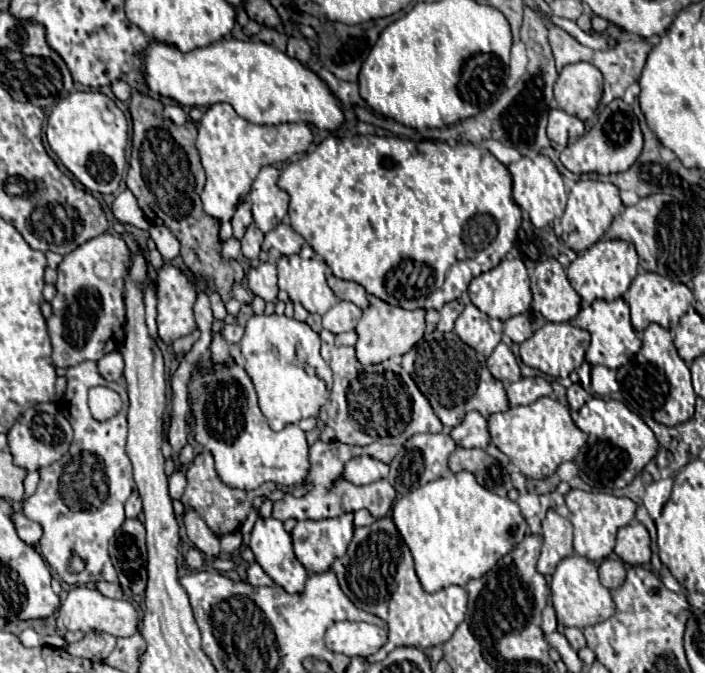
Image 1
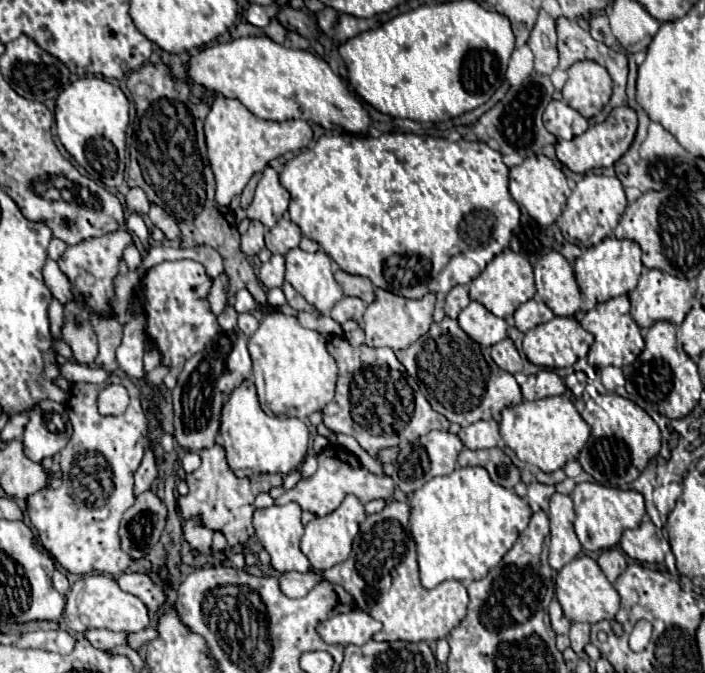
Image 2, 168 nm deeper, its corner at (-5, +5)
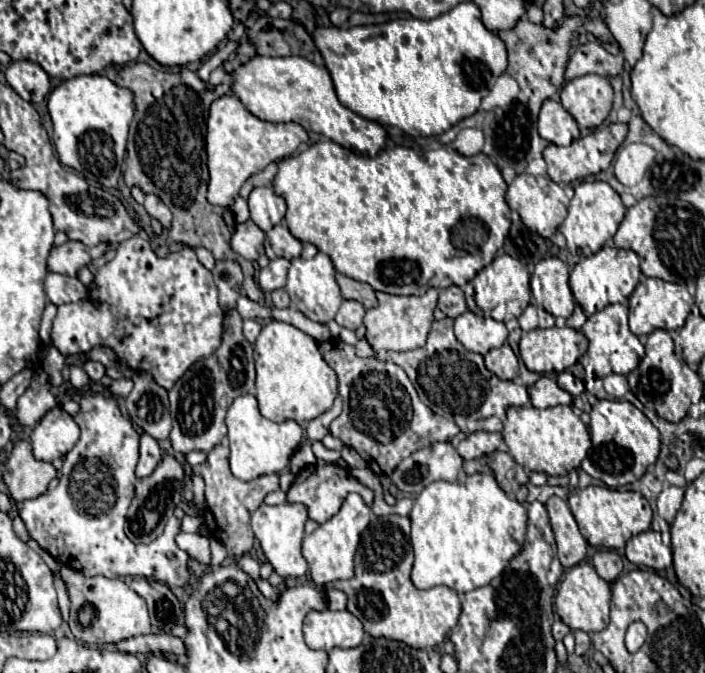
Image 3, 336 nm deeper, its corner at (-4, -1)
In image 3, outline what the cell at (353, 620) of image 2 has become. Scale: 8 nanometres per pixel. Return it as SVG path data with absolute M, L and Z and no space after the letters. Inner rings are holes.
M334 610L310 612L304 620L304 638L306 638L306 644L312 650L330 652L334 646L338 646L338 648L356 648L356 646L360 646L360 642L364 638L364 626L348 610L342 610L342 612L334 612Z

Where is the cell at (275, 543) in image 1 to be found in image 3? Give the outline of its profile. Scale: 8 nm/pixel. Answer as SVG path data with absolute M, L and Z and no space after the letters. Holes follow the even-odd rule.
M262 504L252 514L252 530L262 546L266 560L272 564L274 572L282 578L302 578L308 570L308 564L300 552L302 538L304 538L304 522L308 520L304 504L280 504L280 506L266 506Z

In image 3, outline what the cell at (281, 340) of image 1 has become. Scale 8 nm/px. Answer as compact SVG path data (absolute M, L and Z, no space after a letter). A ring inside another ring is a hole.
M268 322L254 343L256 400L260 414L272 422L308 422L326 412L336 398L336 372L324 362L312 336L286 322Z

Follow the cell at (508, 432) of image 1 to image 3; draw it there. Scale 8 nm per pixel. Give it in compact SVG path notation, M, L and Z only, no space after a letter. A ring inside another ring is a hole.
M518 406L508 410L502 430L508 454L524 468L544 472L548 476L564 476L578 468L590 450L590 434L586 424L572 412L570 406L554 406L538 410L534 406Z

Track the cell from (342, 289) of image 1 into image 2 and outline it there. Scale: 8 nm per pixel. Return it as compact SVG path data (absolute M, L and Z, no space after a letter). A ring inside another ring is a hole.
M337 270L335 272L335 280L341 284L343 292L347 296L357 296L361 298L363 302L371 304L375 300L375 292L373 292L373 284L369 278L363 278L363 276L353 276L353 274L347 274L343 270Z

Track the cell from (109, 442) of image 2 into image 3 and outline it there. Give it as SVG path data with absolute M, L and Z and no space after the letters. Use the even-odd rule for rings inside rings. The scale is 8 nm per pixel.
M86 392L80 398L80 410L74 414L74 422L80 426L80 438L64 456L58 486L34 500L22 502L20 518L30 536L54 560L84 576L146 576L168 586L186 586L188 554L174 542L184 518L182 509L174 510L162 536L148 546L132 544L124 534L126 510L134 498L140 434L132 422L122 416L116 398L112 394Z

